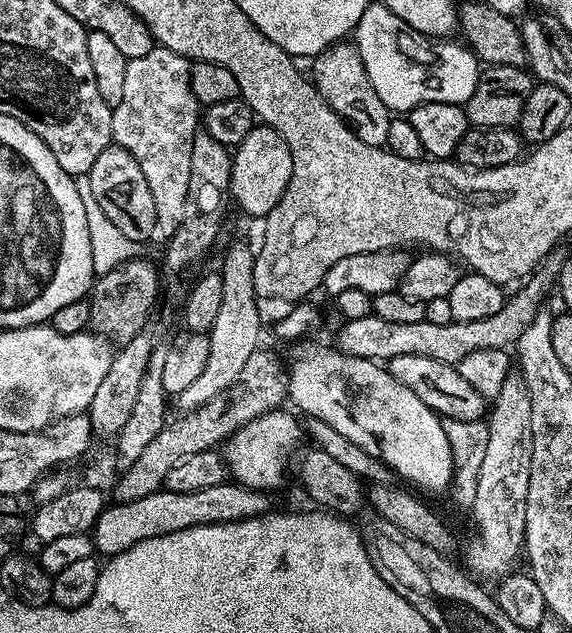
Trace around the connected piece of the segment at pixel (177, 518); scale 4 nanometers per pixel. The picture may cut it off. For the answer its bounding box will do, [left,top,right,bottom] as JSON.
[92,480,271,556]

